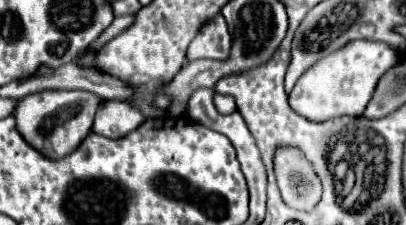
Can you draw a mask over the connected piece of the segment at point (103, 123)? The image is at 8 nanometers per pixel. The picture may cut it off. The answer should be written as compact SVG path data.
M104 100L96 112L94 132L106 138L120 138L136 130L144 122L144 114L120 100Z

